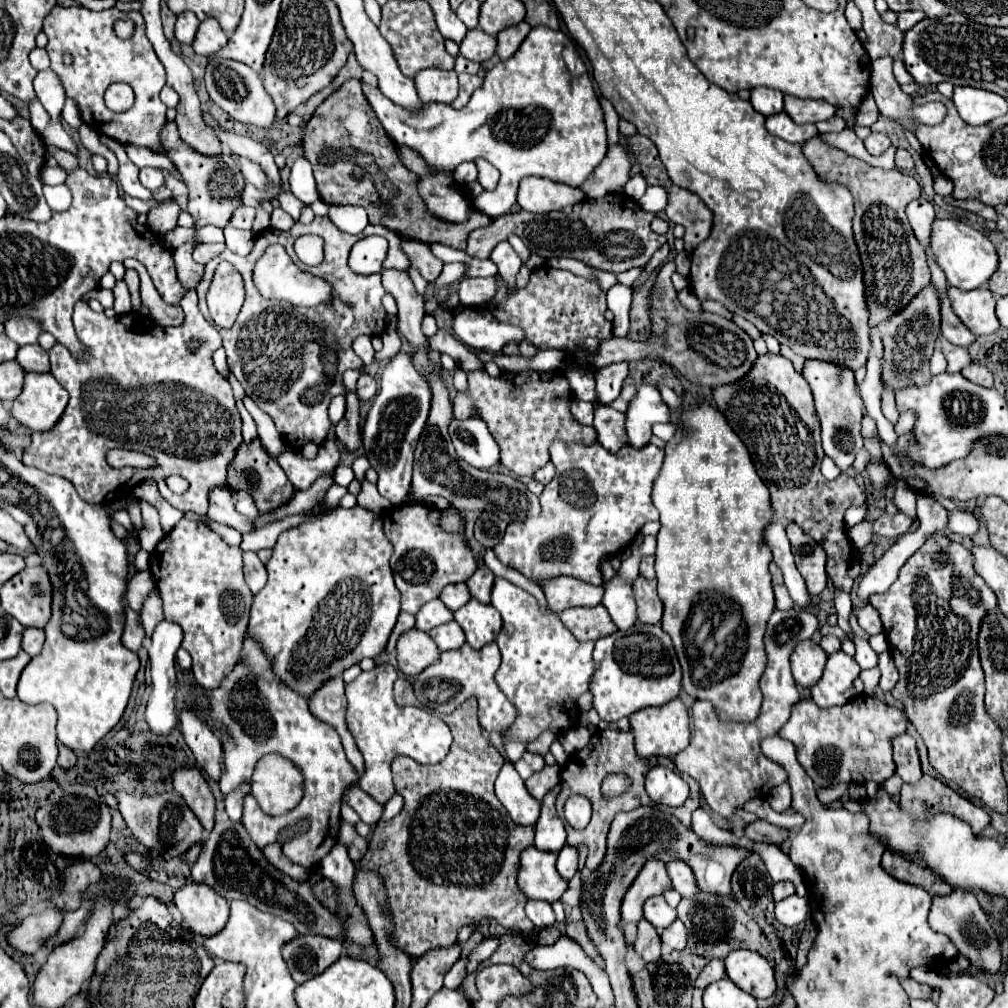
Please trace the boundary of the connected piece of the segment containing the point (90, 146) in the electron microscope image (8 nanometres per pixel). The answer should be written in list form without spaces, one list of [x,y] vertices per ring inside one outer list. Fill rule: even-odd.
[[[83,123],[79,127],[81,144],[92,154],[98,154],[102,155],[102,157],[106,157],[106,159],[108,159],[108,173],[110,173],[112,177],[116,177],[116,173],[118,173],[118,161],[116,161],[116,155],[114,155],[106,145],[103,145],[100,142],[98,131],[94,131],[92,127],[85,125],[86,123]]]

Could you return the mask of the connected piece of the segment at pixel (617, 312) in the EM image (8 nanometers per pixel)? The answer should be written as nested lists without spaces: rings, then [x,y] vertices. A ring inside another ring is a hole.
[[[616,283],[608,289],[608,309],[614,313],[614,335],[626,337],[628,333],[628,313],[632,303],[632,289],[628,285]]]

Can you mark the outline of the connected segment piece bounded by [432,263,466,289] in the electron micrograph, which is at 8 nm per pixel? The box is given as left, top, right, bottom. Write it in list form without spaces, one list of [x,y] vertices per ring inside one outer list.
[[[462,263],[444,264],[440,276],[432,283],[434,289],[445,287],[455,281],[460,281],[464,277],[466,266]]]

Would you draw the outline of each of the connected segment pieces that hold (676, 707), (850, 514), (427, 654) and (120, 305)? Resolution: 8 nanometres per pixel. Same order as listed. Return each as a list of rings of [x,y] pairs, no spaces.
[[[672,699],[668,705],[662,707],[648,707],[640,709],[638,713],[630,715],[630,725],[634,733],[634,745],[638,757],[674,757],[690,743],[690,719],[684,703],[680,699]]]
[[[867,498],[863,505],[850,507],[844,516],[845,525],[847,528],[852,528],[854,525],[858,524],[857,521],[862,521],[868,511],[868,501]]]
[[[410,629],[408,633],[402,633],[396,651],[398,651],[398,669],[406,677],[418,675],[428,665],[432,665],[440,655],[440,649],[432,641],[432,637],[420,629]]]
[[[116,281],[113,288],[114,294],[114,311],[116,313],[126,313],[130,311],[130,293],[124,281]]]

